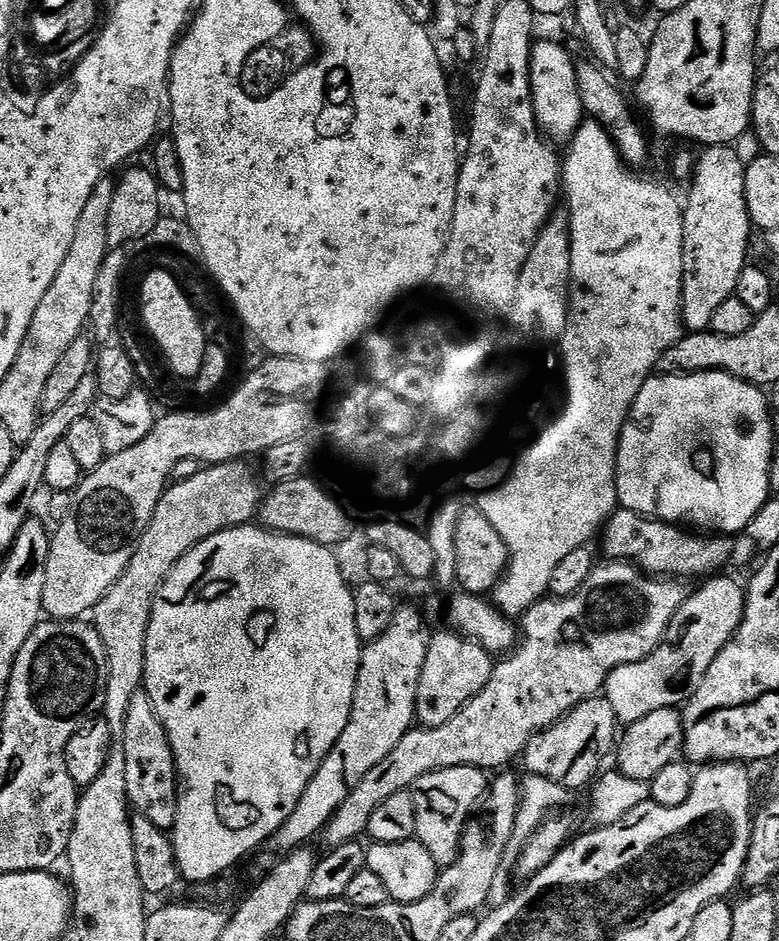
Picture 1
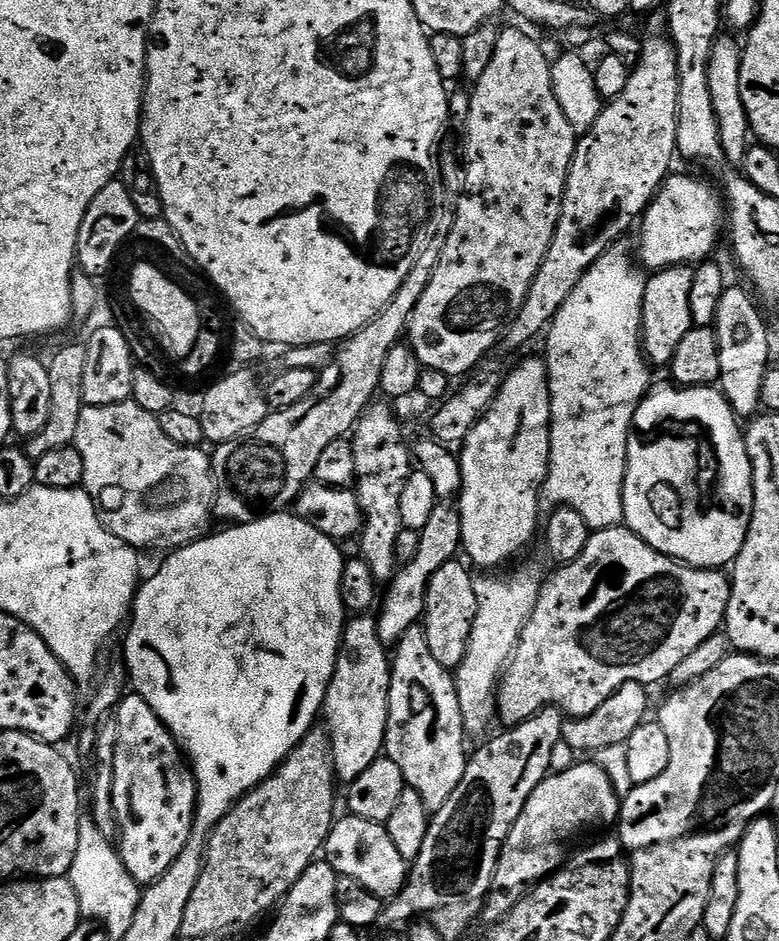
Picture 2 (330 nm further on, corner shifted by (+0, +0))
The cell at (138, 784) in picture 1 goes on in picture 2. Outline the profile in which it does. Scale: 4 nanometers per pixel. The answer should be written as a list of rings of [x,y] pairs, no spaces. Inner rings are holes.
[[[135,694],[125,695],[115,710],[114,719],[117,726],[117,744],[113,758],[112,809],[118,825],[118,851],[126,870],[130,870],[130,878],[134,878],[137,884],[141,886],[147,886],[153,884],[158,878],[162,878],[162,874],[166,874],[166,870],[170,870],[170,866],[174,866],[178,854],[182,854],[182,850],[188,845],[188,839],[192,836],[192,823],[196,821],[196,777],[192,775],[189,761],[180,745],[169,732],[168,727],[160,721],[158,714],[154,714],[154,710],[150,710],[148,703],[140,696]]]

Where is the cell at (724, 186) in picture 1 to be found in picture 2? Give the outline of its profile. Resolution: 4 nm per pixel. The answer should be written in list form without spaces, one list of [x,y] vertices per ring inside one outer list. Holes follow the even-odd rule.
[[[688,266],[661,268],[653,271],[644,282],[644,309],[640,342],[649,365],[671,365],[674,350],[694,327],[690,318],[690,286],[694,283],[693,269]]]

